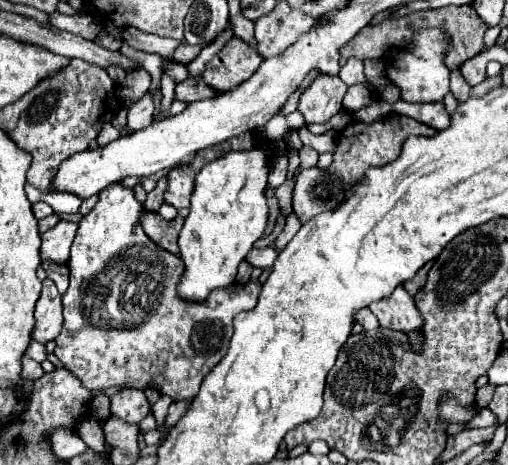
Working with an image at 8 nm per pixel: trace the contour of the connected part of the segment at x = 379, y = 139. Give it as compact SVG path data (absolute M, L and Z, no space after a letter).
M406 115L380 117L372 123L350 121L338 135L338 149L334 153L334 163L326 171L312 167L308 171L302 169L302 173L298 175L296 185L294 185L294 201L292 201L292 207L294 207L294 213L298 215L298 219L302 223L306 223L314 215L338 207L338 199L342 199L344 193L348 189L352 189L352 183L356 183L364 177L366 169L396 161L402 153L404 141L410 135L432 137L432 135L436 135L436 129L432 129L432 127L412 119L412 117L406 117Z

